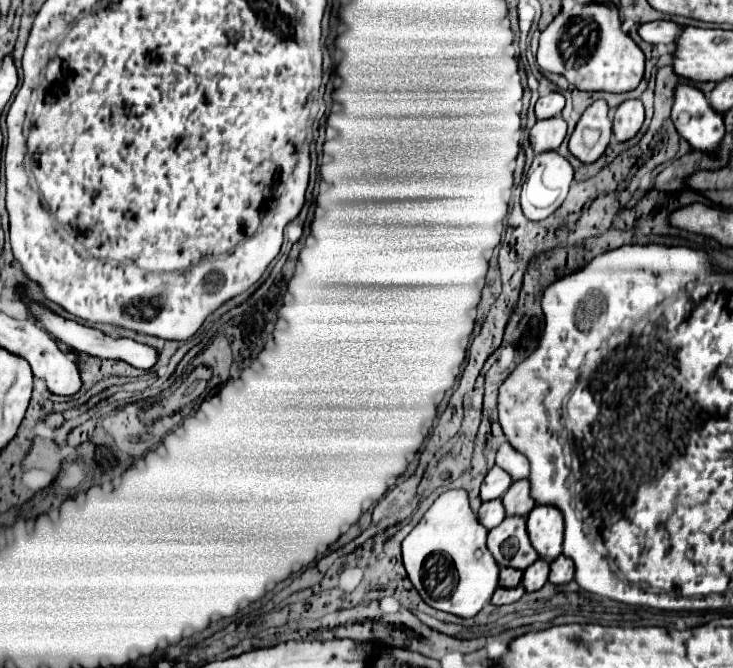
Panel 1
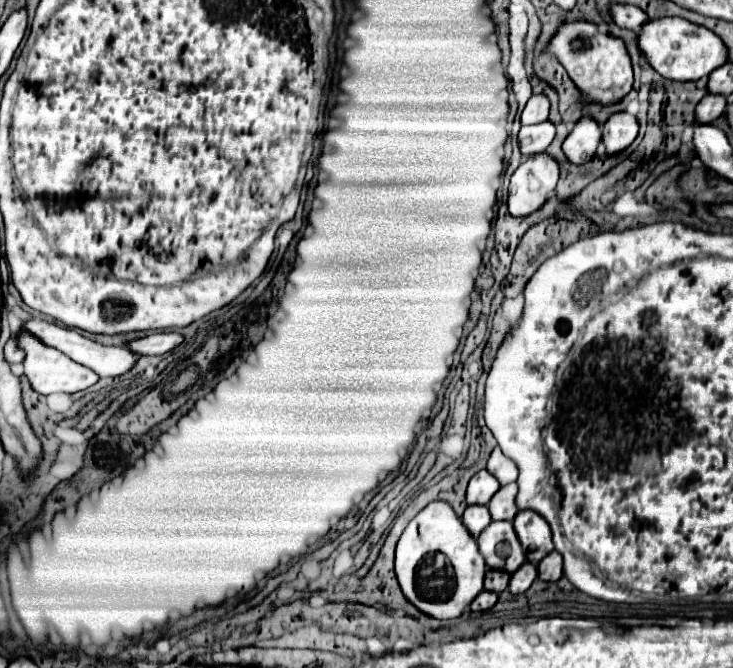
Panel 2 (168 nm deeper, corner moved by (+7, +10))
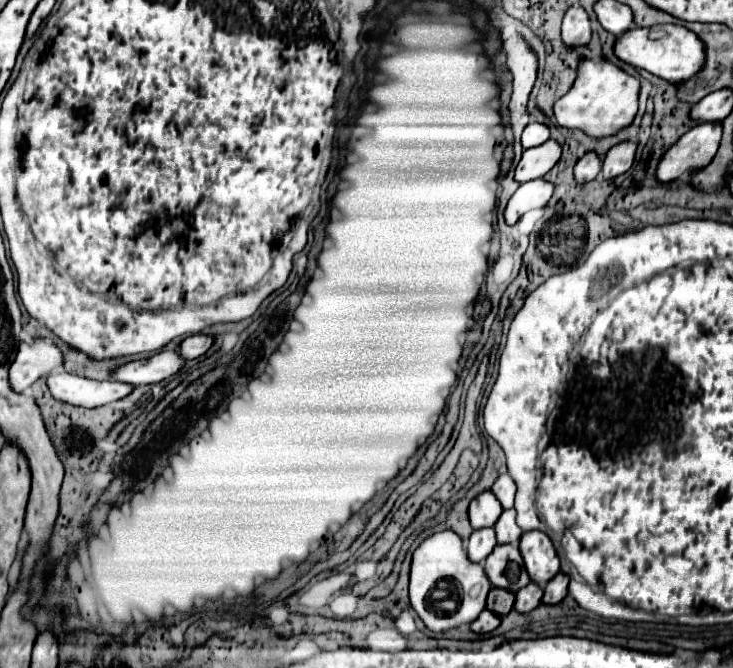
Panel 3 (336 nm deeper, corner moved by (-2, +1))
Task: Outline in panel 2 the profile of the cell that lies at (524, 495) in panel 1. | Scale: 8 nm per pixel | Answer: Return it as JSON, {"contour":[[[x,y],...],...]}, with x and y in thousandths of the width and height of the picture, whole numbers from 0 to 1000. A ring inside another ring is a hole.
{"contour":[[[704,723],[688,726],[677,735],[677,741],[666,753],[666,765],[668,765],[671,780],[698,780],[704,774],[704,768],[707,768],[707,762],[701,756],[704,735],[707,735]]]}

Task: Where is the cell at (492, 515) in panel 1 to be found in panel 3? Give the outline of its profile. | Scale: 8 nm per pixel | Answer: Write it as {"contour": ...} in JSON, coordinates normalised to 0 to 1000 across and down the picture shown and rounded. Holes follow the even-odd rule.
{"contour":[[[673,790],[645,793],[645,799],[640,805],[640,814],[637,814],[640,835],[648,838],[648,841],[659,841],[670,829],[675,814],[678,814],[678,805],[675,805],[675,793]]]}

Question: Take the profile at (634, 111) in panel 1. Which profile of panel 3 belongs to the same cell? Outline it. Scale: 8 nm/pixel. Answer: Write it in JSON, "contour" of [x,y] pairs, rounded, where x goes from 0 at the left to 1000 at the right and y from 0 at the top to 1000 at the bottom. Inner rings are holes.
{"contour":[[[853,210],[836,219],[823,240],[823,266],[831,269],[853,260],[866,243],[866,228],[869,228],[869,213],[864,210]]]}

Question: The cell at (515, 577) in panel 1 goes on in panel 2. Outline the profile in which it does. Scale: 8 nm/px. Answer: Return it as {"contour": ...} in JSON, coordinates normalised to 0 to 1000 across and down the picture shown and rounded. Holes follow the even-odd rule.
{"contour":[[[666,855],[663,867],[660,867],[660,882],[663,885],[674,885],[674,888],[685,888],[693,879],[696,861],[690,861],[690,855]]]}

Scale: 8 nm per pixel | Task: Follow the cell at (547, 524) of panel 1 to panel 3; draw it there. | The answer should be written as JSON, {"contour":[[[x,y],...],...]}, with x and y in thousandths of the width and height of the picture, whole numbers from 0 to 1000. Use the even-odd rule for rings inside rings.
{"contour":[[[735,793],[714,796],[708,823],[724,868],[733,871],[735,877],[746,874],[763,856],[760,823],[744,796],[735,796]]]}

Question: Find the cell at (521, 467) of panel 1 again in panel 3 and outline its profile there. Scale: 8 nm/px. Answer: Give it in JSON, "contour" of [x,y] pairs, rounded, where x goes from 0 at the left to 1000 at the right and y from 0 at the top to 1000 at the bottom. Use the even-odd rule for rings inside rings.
{"contour":[[[689,707],[689,710],[683,710],[683,713],[673,722],[670,737],[678,743],[678,749],[683,751],[683,757],[686,757],[686,760],[697,760],[697,757],[700,757],[700,751],[703,751],[705,725],[703,725],[703,719]]]}

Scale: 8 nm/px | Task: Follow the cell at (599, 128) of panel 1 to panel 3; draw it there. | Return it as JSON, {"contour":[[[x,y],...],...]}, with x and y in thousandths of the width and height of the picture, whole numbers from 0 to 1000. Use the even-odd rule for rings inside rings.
{"contour":[[[798,228],[790,243],[784,246],[784,269],[787,272],[804,272],[809,266],[814,266],[814,260],[820,257],[820,240],[814,234],[814,228]]]}

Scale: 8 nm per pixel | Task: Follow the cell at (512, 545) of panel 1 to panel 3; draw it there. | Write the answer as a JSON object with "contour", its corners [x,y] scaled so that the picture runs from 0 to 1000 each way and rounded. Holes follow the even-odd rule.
{"contour":[[[678,814],[673,826],[662,835],[659,850],[670,874],[678,880],[705,886],[724,871],[711,826],[703,814]]]}

